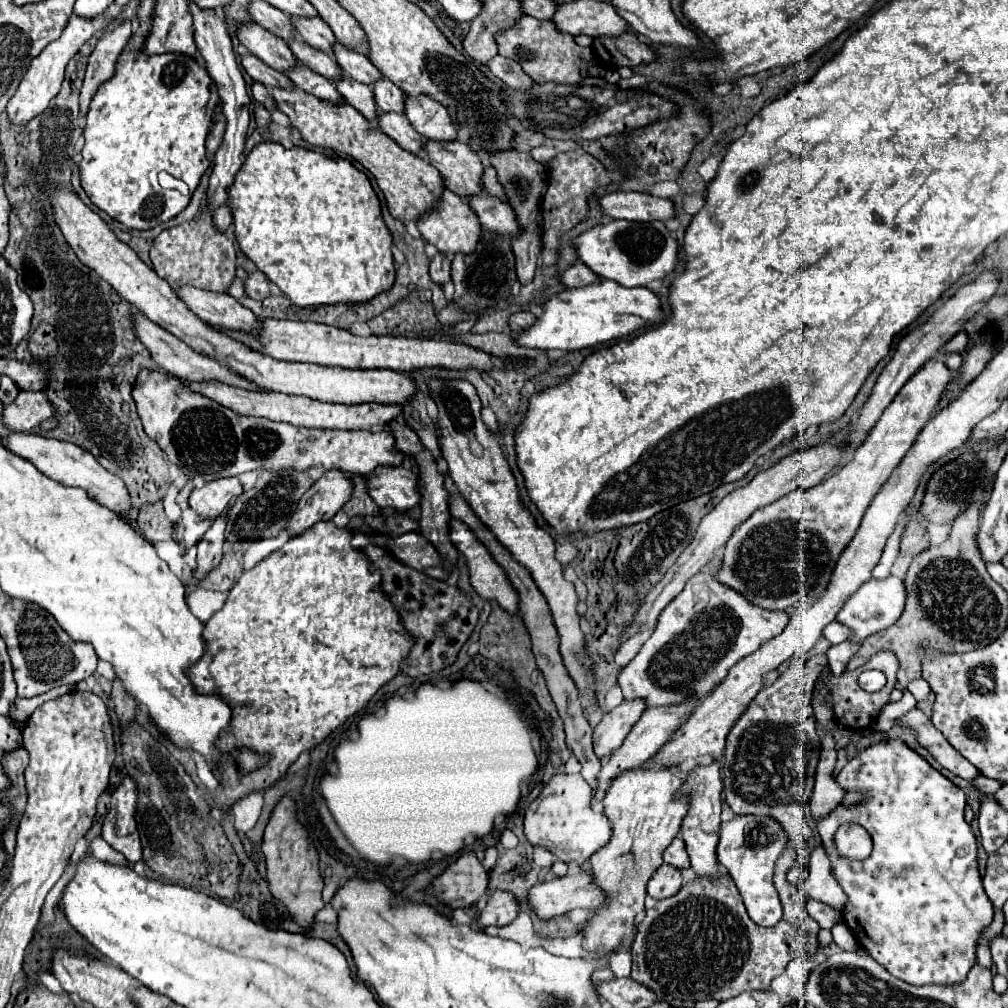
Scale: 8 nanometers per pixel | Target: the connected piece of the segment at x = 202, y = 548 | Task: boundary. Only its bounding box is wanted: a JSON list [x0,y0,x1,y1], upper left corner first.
[196,513,228,579]

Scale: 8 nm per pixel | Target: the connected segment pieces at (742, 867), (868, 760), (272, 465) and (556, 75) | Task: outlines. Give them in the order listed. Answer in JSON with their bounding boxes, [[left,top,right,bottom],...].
[[718,815,788,927],[816,727,994,985],[132,369,404,481],[498,15,596,83]]

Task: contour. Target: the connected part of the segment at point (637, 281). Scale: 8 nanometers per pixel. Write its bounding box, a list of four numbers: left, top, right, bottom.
[574,221,680,287]

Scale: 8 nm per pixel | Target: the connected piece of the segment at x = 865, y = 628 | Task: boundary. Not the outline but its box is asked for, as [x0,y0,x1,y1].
[836,577,906,643]

